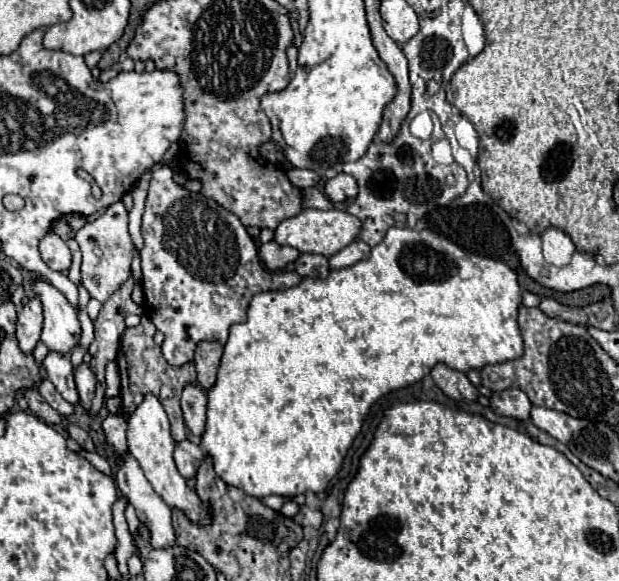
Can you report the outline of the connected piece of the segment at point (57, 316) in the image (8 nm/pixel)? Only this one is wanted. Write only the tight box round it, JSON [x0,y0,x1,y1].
[30,276,80,354]

